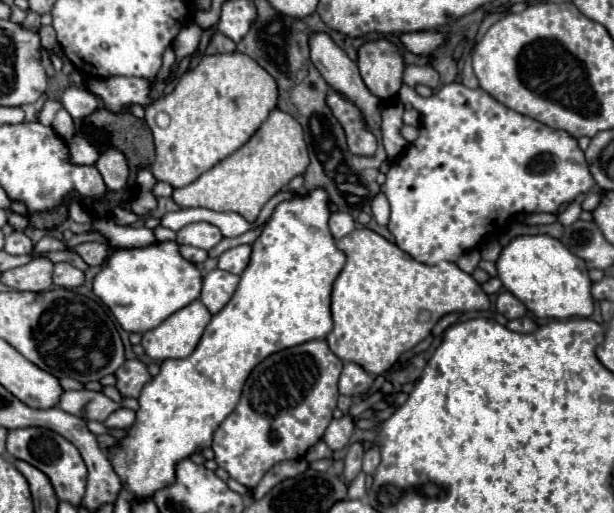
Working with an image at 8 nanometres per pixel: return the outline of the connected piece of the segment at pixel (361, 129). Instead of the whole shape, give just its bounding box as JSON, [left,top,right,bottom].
[328,92,376,156]

